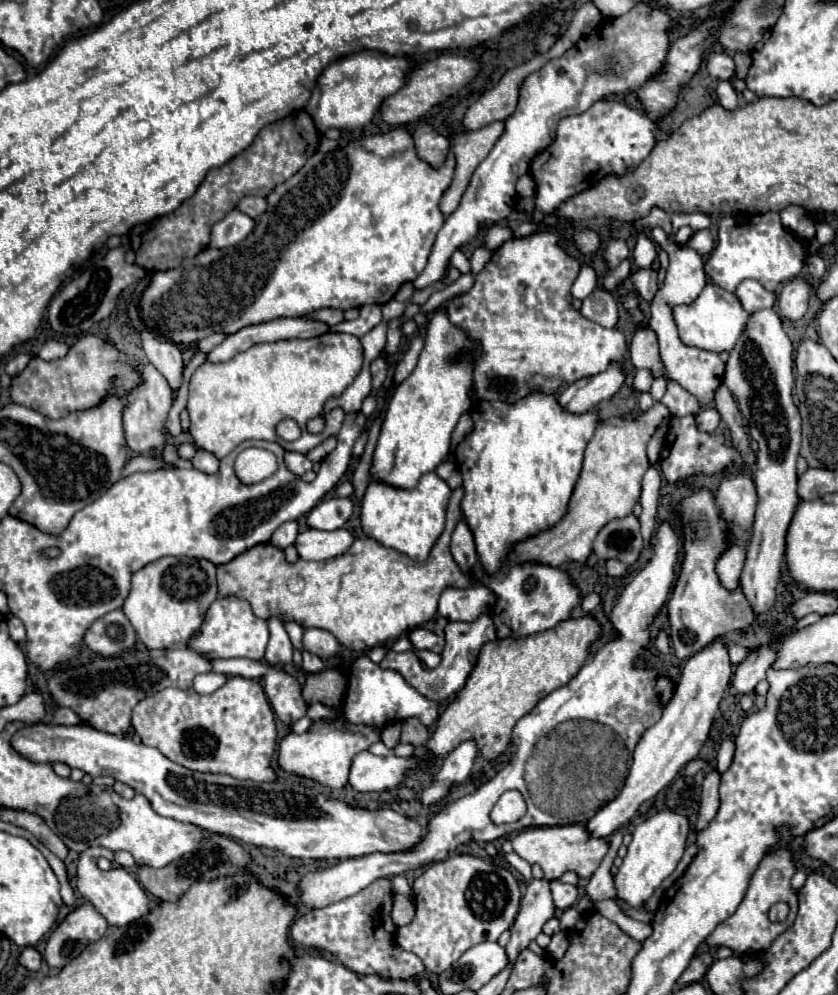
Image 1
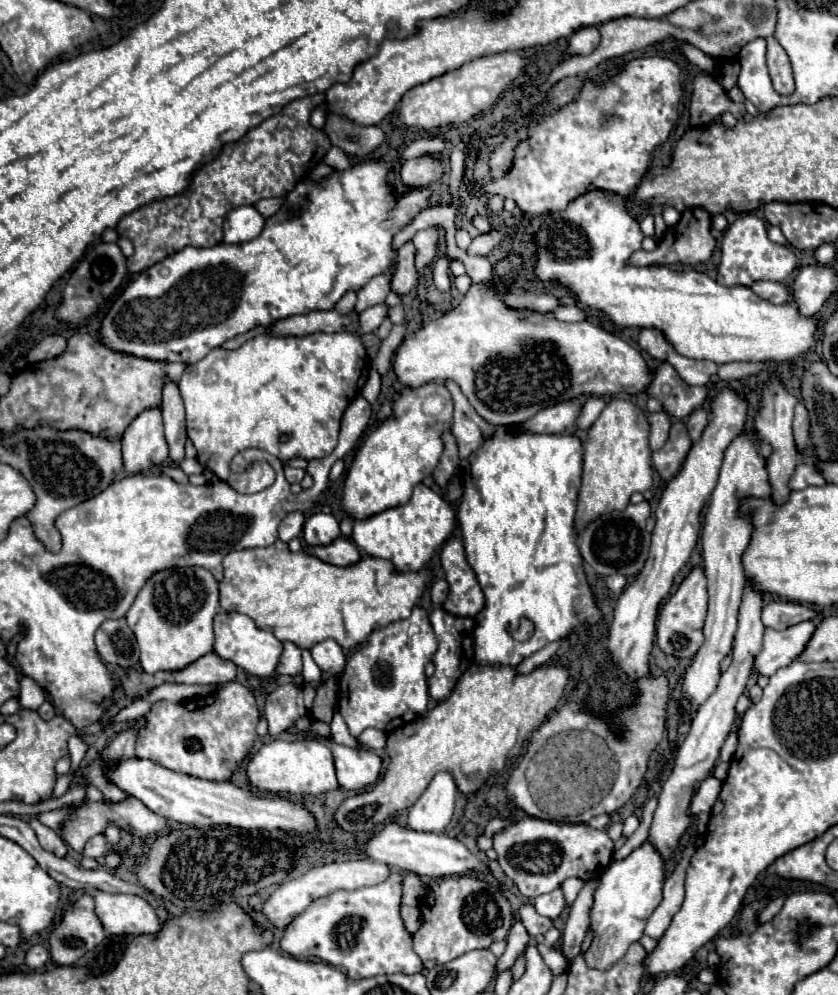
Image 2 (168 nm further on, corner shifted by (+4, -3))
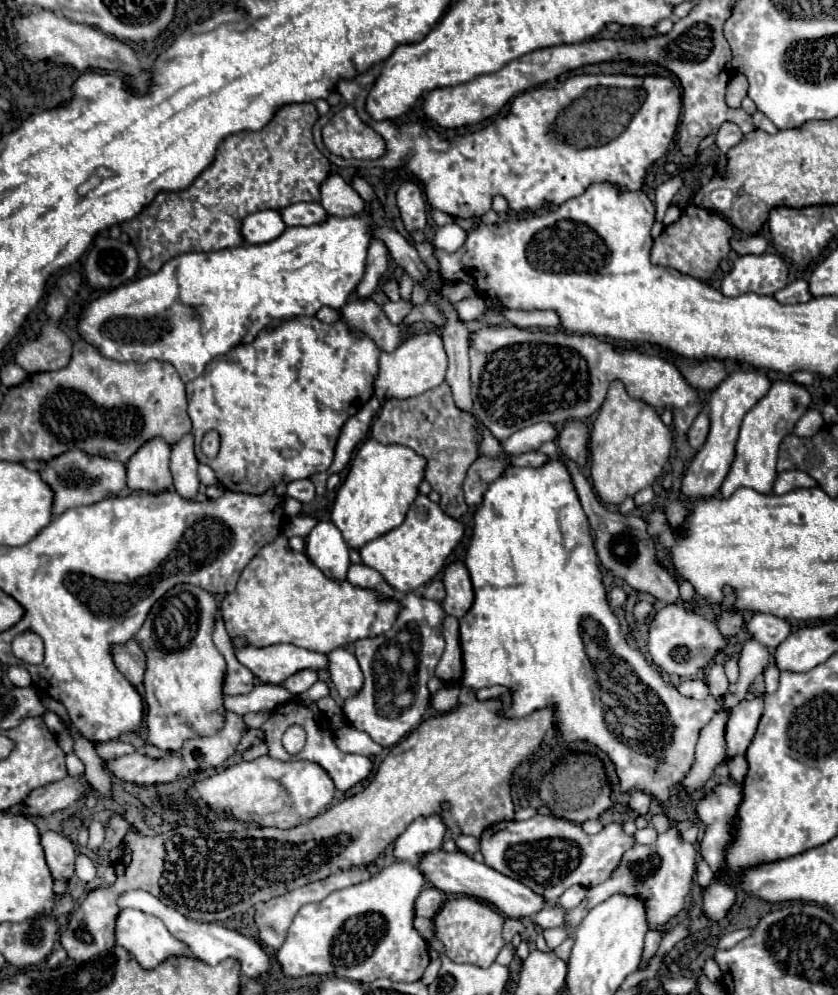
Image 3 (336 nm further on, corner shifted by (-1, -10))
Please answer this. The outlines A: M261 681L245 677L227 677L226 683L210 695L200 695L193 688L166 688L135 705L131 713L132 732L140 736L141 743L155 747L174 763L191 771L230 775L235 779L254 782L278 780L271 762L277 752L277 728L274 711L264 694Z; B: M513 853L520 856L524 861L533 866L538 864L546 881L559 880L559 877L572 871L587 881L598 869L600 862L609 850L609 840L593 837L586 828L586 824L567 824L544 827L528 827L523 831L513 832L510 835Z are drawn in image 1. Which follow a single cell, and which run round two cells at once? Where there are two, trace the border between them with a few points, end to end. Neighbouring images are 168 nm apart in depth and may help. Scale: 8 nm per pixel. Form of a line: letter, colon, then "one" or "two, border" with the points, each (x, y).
A: one
B: one

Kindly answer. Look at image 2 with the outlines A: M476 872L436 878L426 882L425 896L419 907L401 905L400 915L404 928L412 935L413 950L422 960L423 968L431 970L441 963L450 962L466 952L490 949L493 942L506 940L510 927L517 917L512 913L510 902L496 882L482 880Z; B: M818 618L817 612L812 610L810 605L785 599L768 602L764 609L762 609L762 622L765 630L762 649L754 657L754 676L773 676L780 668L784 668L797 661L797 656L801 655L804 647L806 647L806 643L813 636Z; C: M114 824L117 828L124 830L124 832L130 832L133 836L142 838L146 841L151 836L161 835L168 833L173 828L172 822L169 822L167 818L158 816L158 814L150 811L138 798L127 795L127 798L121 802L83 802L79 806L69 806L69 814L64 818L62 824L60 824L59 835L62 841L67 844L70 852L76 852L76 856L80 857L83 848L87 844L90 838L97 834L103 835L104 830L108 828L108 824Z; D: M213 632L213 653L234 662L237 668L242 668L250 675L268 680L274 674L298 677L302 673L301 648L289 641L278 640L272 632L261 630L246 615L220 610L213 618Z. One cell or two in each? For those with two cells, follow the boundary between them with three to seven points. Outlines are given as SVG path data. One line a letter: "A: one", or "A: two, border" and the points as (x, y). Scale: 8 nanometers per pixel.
A: two, border (419, 907), (420, 925), (410, 934)
B: two, border (815, 621), (808, 619), (783, 629), (765, 627)
C: one
D: two, border (282, 641), (281, 653), (274, 668), (274, 673)

